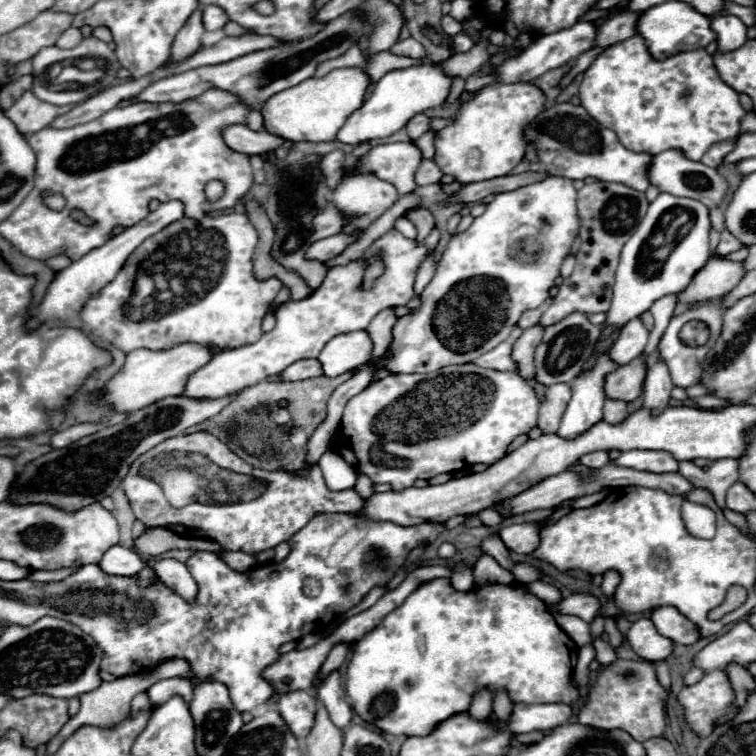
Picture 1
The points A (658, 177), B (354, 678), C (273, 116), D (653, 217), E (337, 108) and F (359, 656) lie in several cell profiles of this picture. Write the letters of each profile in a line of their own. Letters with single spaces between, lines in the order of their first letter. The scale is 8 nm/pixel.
A
B F
C E
D

